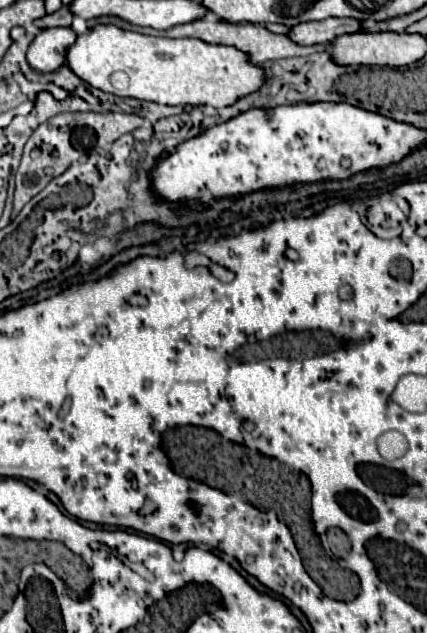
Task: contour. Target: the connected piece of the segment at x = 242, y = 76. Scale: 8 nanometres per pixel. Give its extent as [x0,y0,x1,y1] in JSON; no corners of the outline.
[66,24,264,108]

